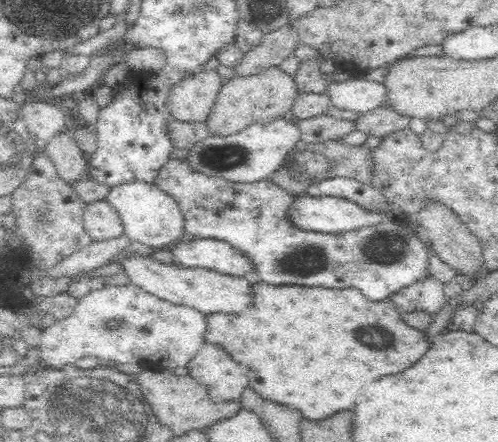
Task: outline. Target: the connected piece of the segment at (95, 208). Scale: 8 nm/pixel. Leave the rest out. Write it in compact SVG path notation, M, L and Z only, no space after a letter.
M106 200L88 203L82 218L83 229L93 241L116 238L123 233L119 214Z

